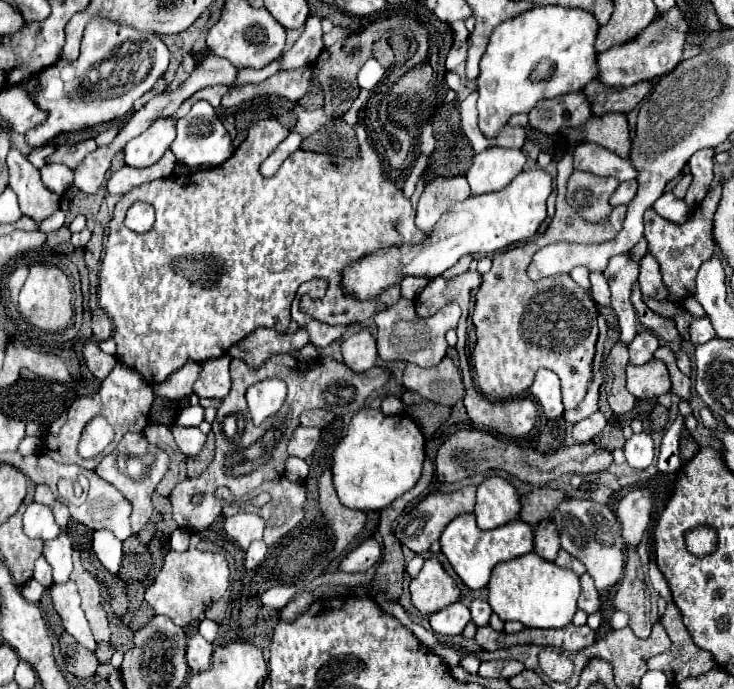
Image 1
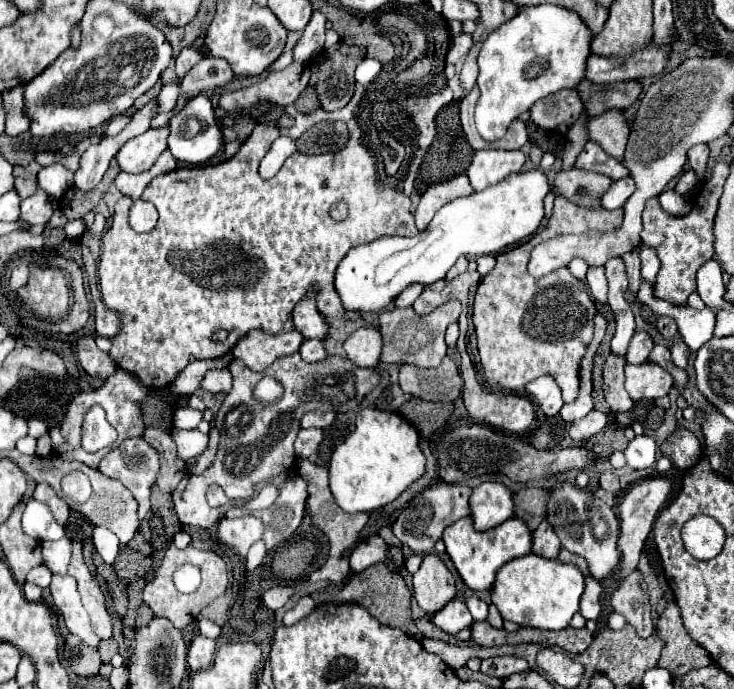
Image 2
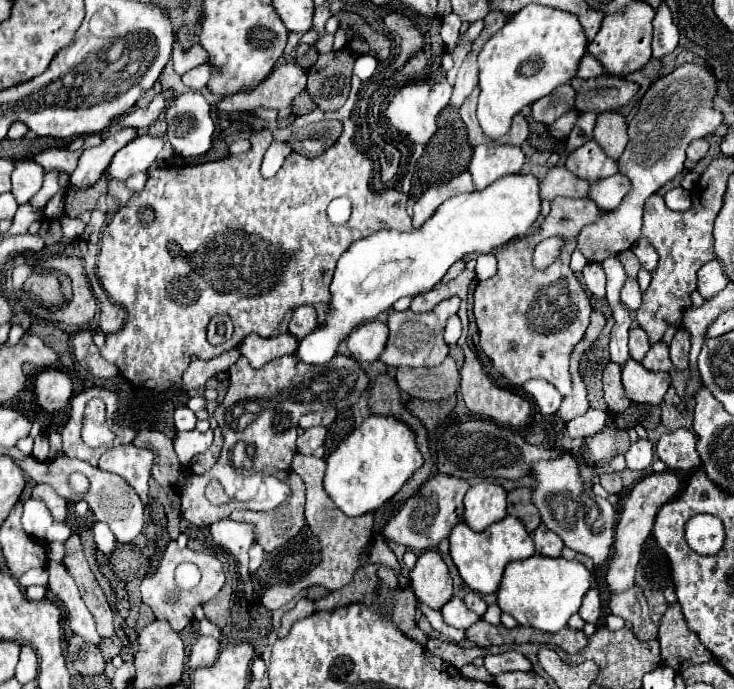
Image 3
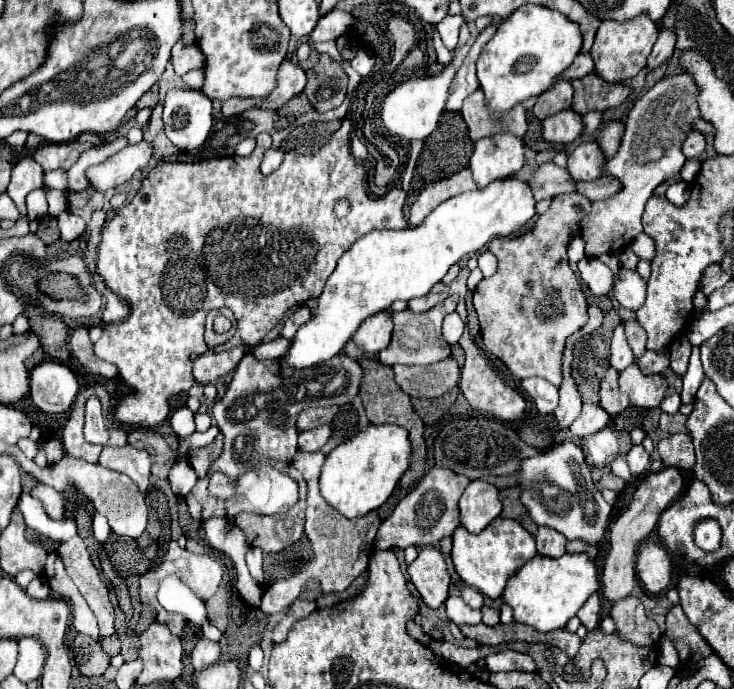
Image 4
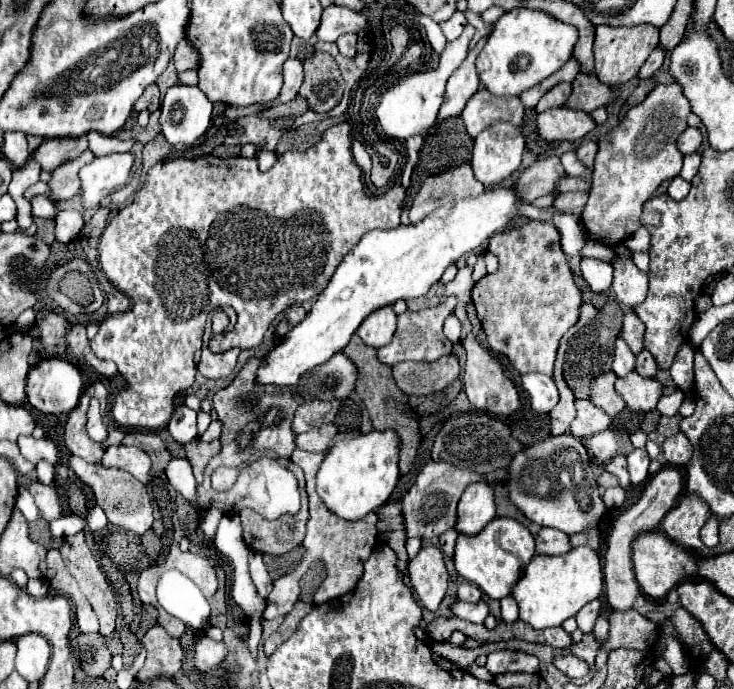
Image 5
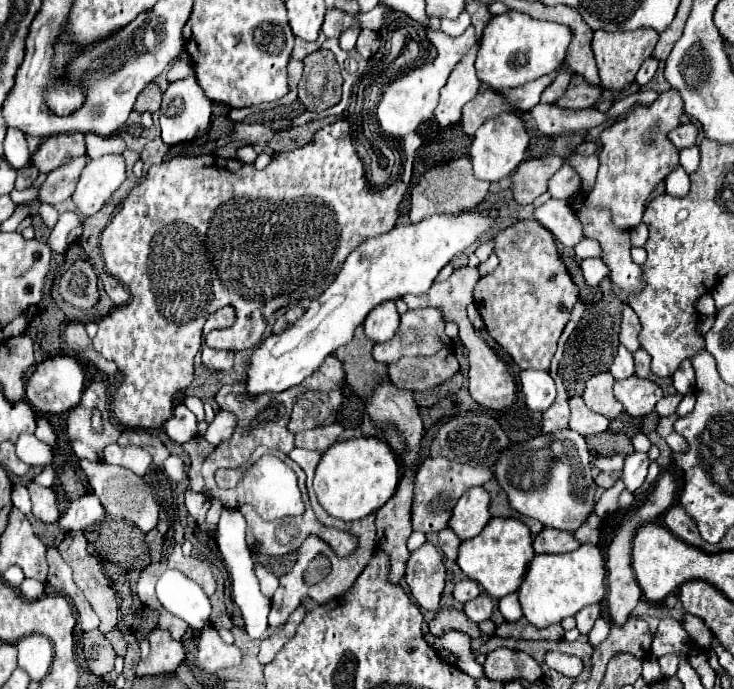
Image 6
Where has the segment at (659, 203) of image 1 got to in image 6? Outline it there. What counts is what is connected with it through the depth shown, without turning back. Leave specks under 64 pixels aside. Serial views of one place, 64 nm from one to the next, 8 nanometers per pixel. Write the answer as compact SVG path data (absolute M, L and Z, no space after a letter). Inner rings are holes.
M682 166L674 168L670 174L665 178L664 184L666 187L666 193L670 196L686 196L688 188L690 188L690 178L688 174L684 172Z

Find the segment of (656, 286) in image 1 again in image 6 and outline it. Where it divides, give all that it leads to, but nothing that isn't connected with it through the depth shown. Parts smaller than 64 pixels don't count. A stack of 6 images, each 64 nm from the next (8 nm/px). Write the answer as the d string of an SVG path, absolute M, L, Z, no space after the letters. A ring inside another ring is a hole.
M640 222L636 228L630 230L630 240L632 240L632 246L644 246L646 240L648 240L648 228L644 222Z

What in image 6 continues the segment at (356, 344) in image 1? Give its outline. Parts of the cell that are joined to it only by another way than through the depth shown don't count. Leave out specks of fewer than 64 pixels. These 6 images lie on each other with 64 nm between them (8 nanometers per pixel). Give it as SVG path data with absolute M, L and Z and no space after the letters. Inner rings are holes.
M388 300L376 306L364 320L364 332L374 342L386 342L394 336L396 328L400 324L400 314L396 310L396 300Z

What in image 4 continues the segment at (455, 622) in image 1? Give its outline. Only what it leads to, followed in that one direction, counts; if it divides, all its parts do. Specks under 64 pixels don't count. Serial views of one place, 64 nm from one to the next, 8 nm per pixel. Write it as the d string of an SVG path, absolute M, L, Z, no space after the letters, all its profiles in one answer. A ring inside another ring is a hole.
M460 596L446 600L446 614L454 624L480 624L482 612L470 608Z

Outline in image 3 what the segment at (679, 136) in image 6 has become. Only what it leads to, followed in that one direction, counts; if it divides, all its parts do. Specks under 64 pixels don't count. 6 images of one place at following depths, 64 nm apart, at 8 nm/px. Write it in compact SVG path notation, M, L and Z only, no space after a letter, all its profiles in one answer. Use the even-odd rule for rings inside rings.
M698 138L698 140L692 140L686 148L686 156L690 162L698 162L700 158L704 158L708 152L708 142L706 138Z

